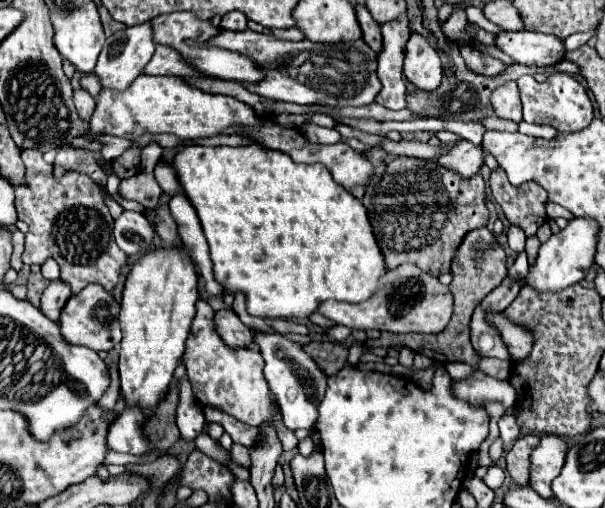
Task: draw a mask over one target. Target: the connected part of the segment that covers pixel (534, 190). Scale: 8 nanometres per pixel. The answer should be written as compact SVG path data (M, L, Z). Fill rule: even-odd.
M502 169L494 171L490 177L490 189L508 221L520 227L526 237L536 235L538 227L546 221L546 193L534 181L528 181L520 187L510 185Z

